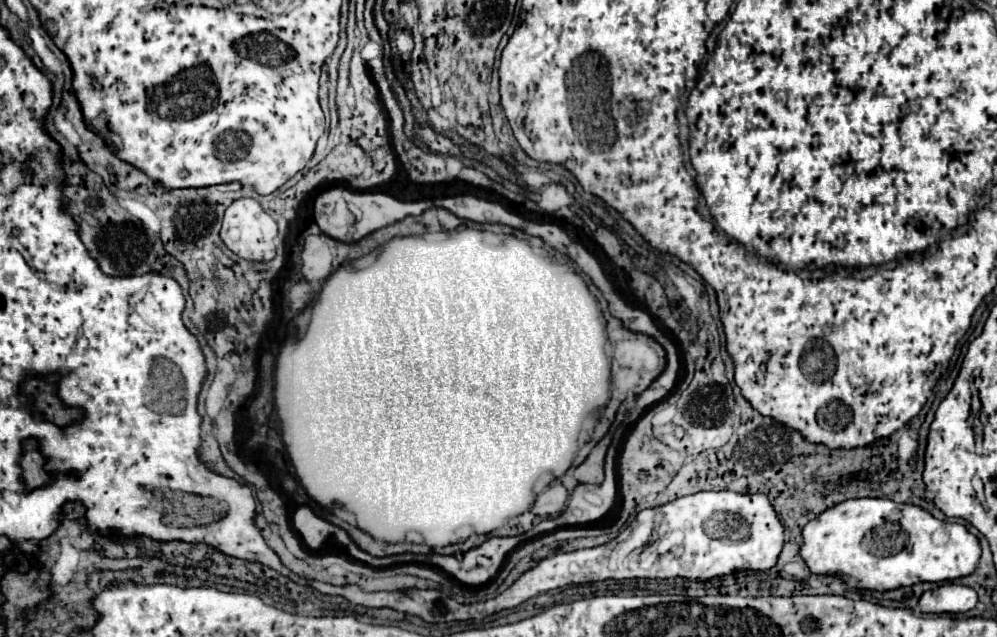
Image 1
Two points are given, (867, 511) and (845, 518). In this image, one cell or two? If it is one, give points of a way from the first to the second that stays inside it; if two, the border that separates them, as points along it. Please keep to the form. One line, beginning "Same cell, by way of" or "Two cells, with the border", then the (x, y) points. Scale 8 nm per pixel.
Same cell, by way of (864, 518)

